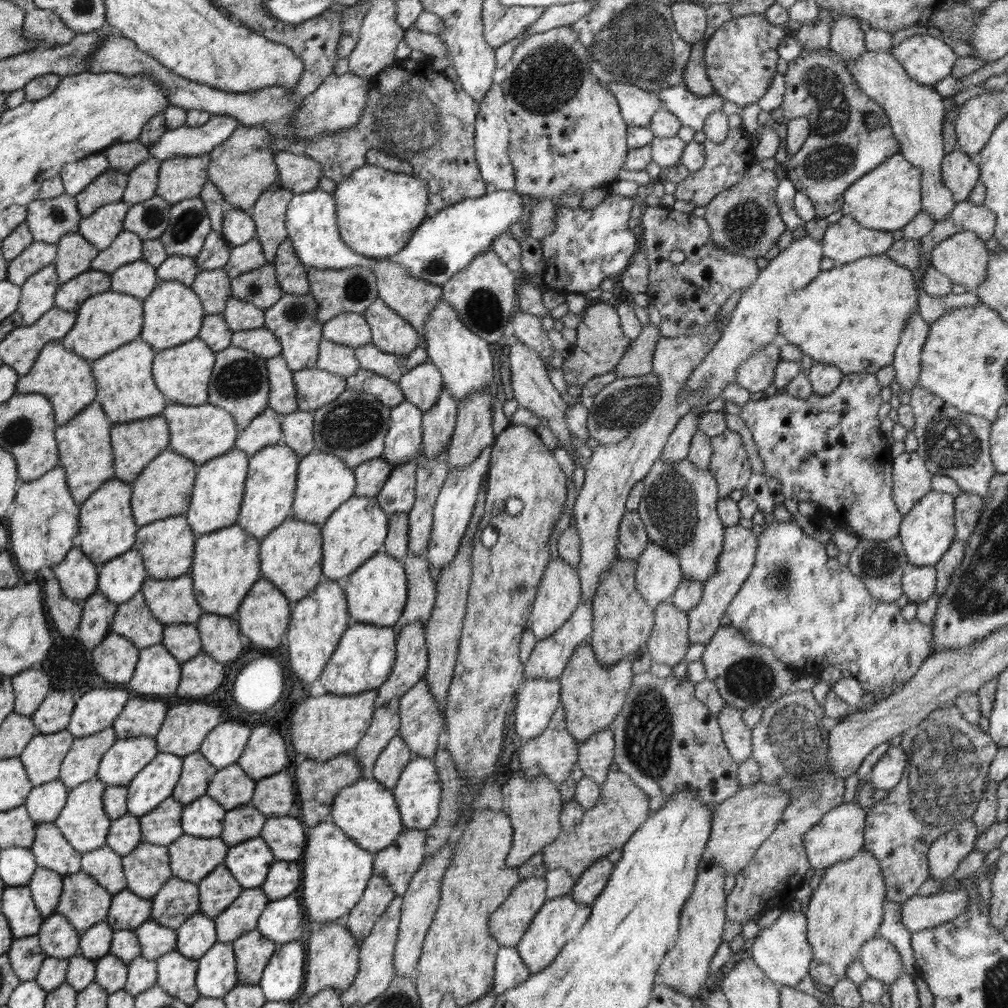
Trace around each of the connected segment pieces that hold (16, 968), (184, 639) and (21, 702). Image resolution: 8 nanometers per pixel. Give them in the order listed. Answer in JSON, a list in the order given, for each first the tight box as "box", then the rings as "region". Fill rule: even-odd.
[{"box":[7,935,47,982],"region":[[[37,935],[14,939],[7,955],[15,975],[21,982],[35,980],[42,961],[47,957]]]},{"box":[161,625,201,663],"region":[[[164,625],[161,643],[180,663],[189,661],[201,652],[200,633],[196,625]]]},{"box":[12,667,50,716],"region":[[[40,667],[23,670],[12,677],[16,702],[13,711],[16,714],[32,716],[35,710],[50,694],[50,676]]]}]

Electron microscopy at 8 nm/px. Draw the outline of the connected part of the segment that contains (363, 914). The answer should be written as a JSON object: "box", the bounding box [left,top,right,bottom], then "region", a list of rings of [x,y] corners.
{"box":[345,875,394,942],"region":[[[372,875],[363,896],[349,912],[345,927],[350,934],[360,942],[366,938],[394,897],[394,891],[384,877]]]}

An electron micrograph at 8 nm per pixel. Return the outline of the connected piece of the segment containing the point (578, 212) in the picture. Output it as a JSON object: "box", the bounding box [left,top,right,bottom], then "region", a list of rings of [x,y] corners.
{"box":[540,191,641,296],"region":[[[609,191],[594,210],[558,208],[554,218],[556,230],[540,240],[545,266],[543,286],[558,296],[570,292],[586,293],[599,288],[606,278],[622,272],[641,244],[638,232],[629,230],[633,207],[632,197]]]}

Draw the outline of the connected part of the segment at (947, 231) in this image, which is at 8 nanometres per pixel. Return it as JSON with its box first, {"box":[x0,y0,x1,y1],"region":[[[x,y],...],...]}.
{"box":[919,200,996,274],"region":[[[968,200],[954,203],[954,212],[950,214],[950,218],[935,224],[934,229],[919,240],[923,252],[919,269],[922,269],[924,274],[932,267],[931,250],[933,246],[946,240],[949,236],[970,231],[976,233],[982,240],[987,241],[992,238],[995,228],[996,216],[994,212],[987,210],[983,205]]]}

